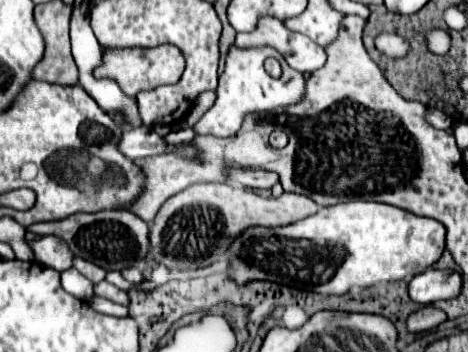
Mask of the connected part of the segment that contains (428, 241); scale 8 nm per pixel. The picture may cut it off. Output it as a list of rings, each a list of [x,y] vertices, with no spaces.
[[[346,202],[336,206],[324,206],[316,214],[298,220],[288,226],[250,226],[242,234],[238,234],[228,252],[230,252],[230,268],[228,278],[236,284],[244,286],[254,280],[268,280],[280,286],[312,290],[324,296],[330,294],[346,294],[352,286],[372,286],[376,282],[394,282],[412,278],[426,268],[430,268],[440,254],[444,252],[444,236],[446,230],[440,222],[416,216],[402,208],[382,204],[382,202]]]

